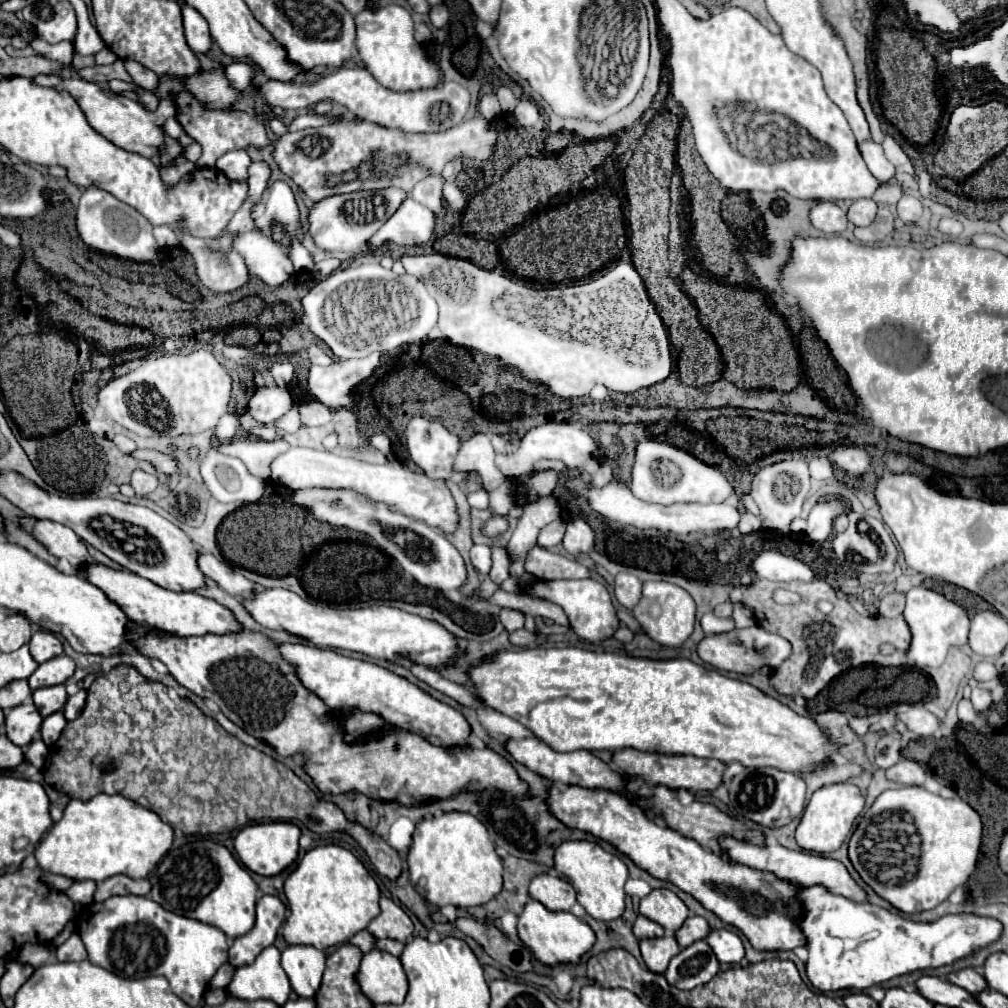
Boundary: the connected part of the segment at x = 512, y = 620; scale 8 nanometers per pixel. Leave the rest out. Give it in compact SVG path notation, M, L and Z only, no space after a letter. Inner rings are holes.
M501 609L501 623L503 627L511 633L511 631L517 631L517 629L523 629L523 623L525 623L525 613L521 613L519 609Z

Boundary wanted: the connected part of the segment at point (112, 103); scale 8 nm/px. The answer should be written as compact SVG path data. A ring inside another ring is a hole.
M37 75L35 83L55 85L59 89L69 91L77 99L79 107L83 109L89 125L95 131L99 131L103 137L107 137L111 143L115 143L117 147L121 147L125 151L139 153L147 159L161 155L161 147L165 147L163 123L167 117L173 117L173 113L175 113L175 103L171 99L163 99L161 105L157 107L157 111L147 111L141 103L137 103L125 95L111 93L111 91L99 87L97 83L91 83L85 79L57 79L53 75Z

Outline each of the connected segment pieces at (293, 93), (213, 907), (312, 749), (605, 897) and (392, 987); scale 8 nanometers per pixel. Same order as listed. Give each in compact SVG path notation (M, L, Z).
M337 67L327 77L321 77L315 83L285 83L285 81L267 81L261 85L261 95L269 105L279 105L283 109L301 109L311 107L319 101L335 101L347 107L353 115L373 121L381 127L393 127L409 133L435 133L459 125L469 109L469 91L455 81L441 81L439 87L421 89L421 91L391 91L383 87L367 69L363 67Z
M195 839L169 851L157 865L155 879L157 883L149 893L153 901L177 915L213 925L229 939L245 935L255 923L257 883L227 847L211 839Z
M241 629L237 635L149 635L135 649L163 661L179 685L203 699L215 701L235 725L269 743L279 755L305 753L305 769L321 793L359 791L371 799L399 801L403 805L451 797L461 789L481 791L485 787L497 787L521 797L527 793L527 785L517 777L511 763L489 747L437 747L425 737L393 725L385 725L379 731L365 733L347 743L345 721L297 679L297 671L281 659L277 647L261 631Z
M565 841L561 847L555 851L555 871L561 879L571 883L577 891L577 903L585 907L585 911L599 921L613 921L621 917L625 911L625 881L629 879L627 875L627 865L607 853L601 845L593 841Z
M371 949L363 955L357 971L357 983L363 995L373 1003L403 1003L407 995L407 977L401 961L391 953Z

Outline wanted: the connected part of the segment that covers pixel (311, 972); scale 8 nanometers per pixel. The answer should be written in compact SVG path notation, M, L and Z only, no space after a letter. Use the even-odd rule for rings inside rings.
M289 945L281 953L281 967L299 997L315 997L323 979L325 959L327 955L311 945Z

